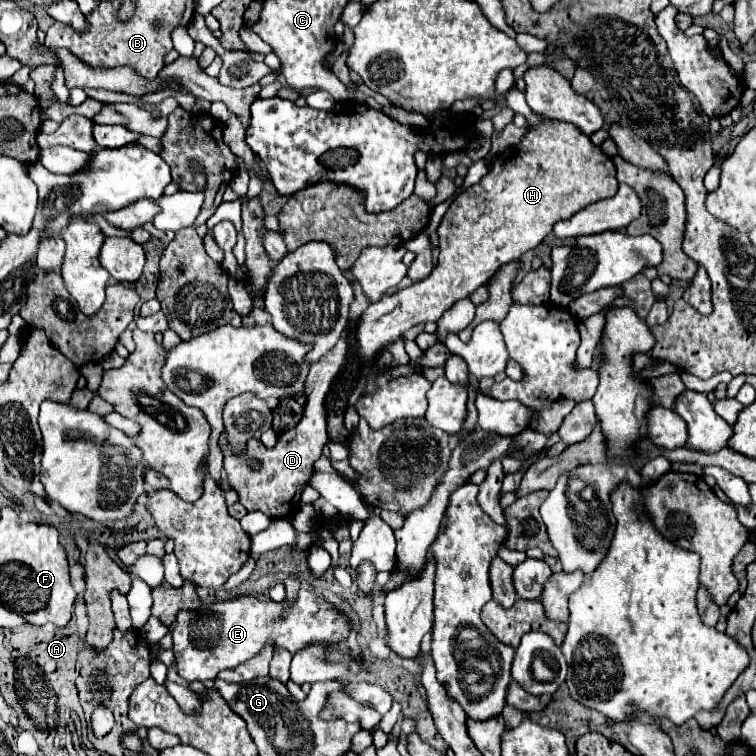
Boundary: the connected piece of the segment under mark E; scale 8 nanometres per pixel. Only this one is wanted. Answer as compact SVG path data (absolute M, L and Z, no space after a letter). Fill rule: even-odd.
M301 588L299 598L295 604L289 602L273 602L265 596L253 598L253 596L241 596L227 602L215 602L215 604L203 604L199 610L193 612L179 612L177 622L173 626L173 654L177 660L177 674L185 680L215 680L217 674L225 668L235 668L255 656L263 646L271 640L275 646L287 648L291 654L301 650L303 646L311 642L327 642L327 644L345 644L347 634L351 630L351 624L341 616L329 602L317 604L317 596L311 588Z

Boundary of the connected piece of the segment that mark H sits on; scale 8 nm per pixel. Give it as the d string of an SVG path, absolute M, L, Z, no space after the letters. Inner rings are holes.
M547 120L539 124L537 128L529 128L517 146L507 148L503 154L499 154L493 160L487 176L483 176L481 182L461 190L451 202L447 214L443 216L439 224L439 240L441 240L439 250L443 252L439 252L439 262L435 270L431 272L431 276L427 276L423 282L411 284L405 290L399 290L393 296L381 298L377 304L371 304L363 312L359 328L357 328L357 346L359 346L359 356L365 360L365 370L362 370L359 384L349 397L349 405L353 406L363 394L367 374L369 374L369 362L383 346L395 342L401 334L405 334L415 324L437 322L443 316L443 312L451 308L453 302L467 298L479 286L487 284L489 278L501 266L521 258L527 250L533 250L553 230L555 222L569 220L587 204L611 198L617 186L619 182L615 176L613 158L603 154L601 146L595 146L589 140L589 136L583 134L571 122Z

